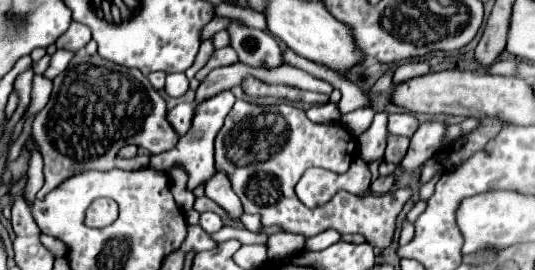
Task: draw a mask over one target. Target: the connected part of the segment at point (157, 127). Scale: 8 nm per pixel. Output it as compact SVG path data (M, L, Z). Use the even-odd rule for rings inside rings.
M79 52L53 84L55 88L47 106L33 122L33 138L45 158L45 186L37 192L39 200L73 174L111 170L119 148L125 144L137 144L151 154L161 154L171 150L179 140L171 124L167 124L165 100L135 68L111 64L99 54L89 56Z

